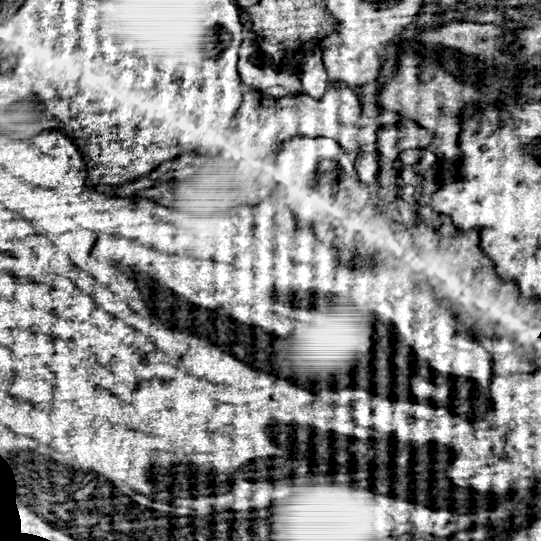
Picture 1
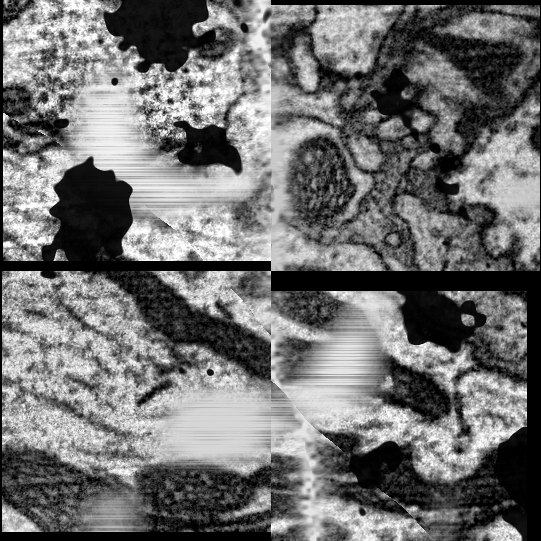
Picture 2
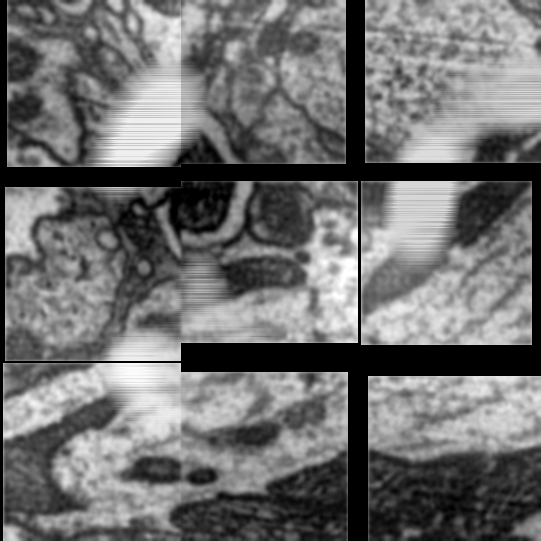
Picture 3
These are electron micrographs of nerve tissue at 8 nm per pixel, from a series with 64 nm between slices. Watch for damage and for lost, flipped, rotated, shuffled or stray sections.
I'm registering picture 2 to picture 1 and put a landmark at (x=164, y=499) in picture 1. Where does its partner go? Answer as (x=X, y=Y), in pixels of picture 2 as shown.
(x=171, y=508)

